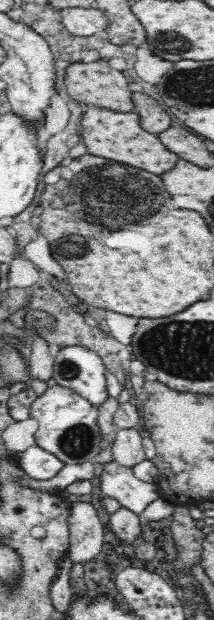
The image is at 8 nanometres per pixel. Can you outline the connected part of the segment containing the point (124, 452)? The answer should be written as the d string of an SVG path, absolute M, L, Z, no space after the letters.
M134 428L119 429L116 432L116 441L112 446L112 458L126 468L134 468L140 462L146 460L144 448L142 446L143 438Z

